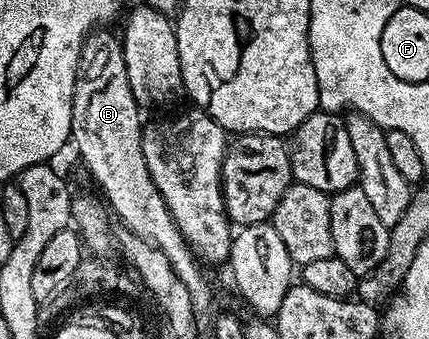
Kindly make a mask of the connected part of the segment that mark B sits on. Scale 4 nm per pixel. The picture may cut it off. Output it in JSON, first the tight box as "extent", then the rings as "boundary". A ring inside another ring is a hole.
{"extent":[70,27,211,311],"boundary":[[[99,27],[91,32],[79,56],[71,108],[70,140],[73,145],[75,141],[79,148],[79,157],[87,164],[92,179],[99,184],[98,192],[105,198],[110,212],[115,217],[119,216],[130,232],[163,252],[173,271],[177,271],[181,283],[185,283],[196,310],[203,311],[211,305],[211,289],[199,270],[201,265],[196,254],[181,235],[161,191],[157,191],[149,175],[143,154],[144,122],[139,121],[141,106],[130,90],[123,43],[107,29],[110,28]]]}

